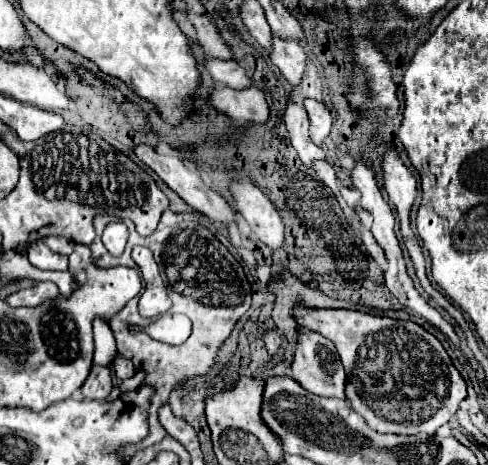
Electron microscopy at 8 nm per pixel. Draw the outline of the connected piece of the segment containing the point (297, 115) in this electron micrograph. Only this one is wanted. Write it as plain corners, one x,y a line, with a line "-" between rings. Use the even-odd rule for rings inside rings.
287,100
283,122
287,126
291,144
299,152
299,158
303,160
305,166
311,166
313,160
325,160
323,150
319,146
315,146
309,136
309,116
299,102

